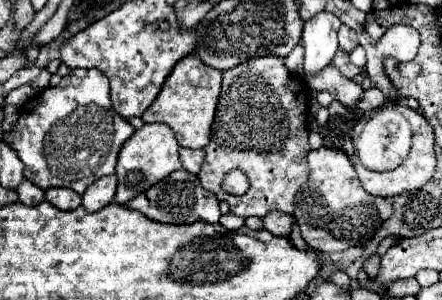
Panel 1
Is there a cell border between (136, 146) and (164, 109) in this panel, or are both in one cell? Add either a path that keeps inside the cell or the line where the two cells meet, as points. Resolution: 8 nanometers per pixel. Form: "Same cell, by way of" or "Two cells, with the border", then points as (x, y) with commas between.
Two cells, with the border (145, 123), (167, 124), (172, 129), (172, 132), (174, 132), (174, 136), (176, 137), (176, 140), (178, 141), (178, 144), (181, 147)

